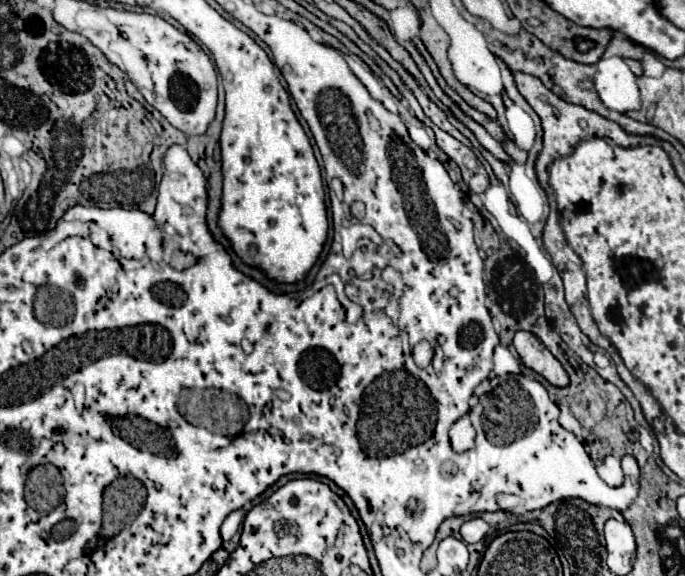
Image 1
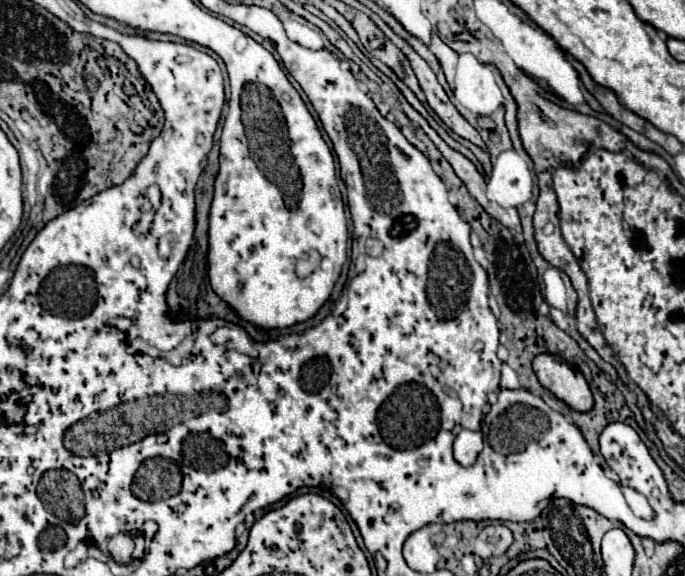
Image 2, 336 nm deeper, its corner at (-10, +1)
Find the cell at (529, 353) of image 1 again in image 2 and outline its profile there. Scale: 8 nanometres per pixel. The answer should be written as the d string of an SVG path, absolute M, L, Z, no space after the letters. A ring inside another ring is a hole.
M540 353L532 361L534 373L542 387L552 391L558 399L568 403L576 411L588 411L594 405L590 387L584 375L570 367L568 363L560 361L556 355Z

